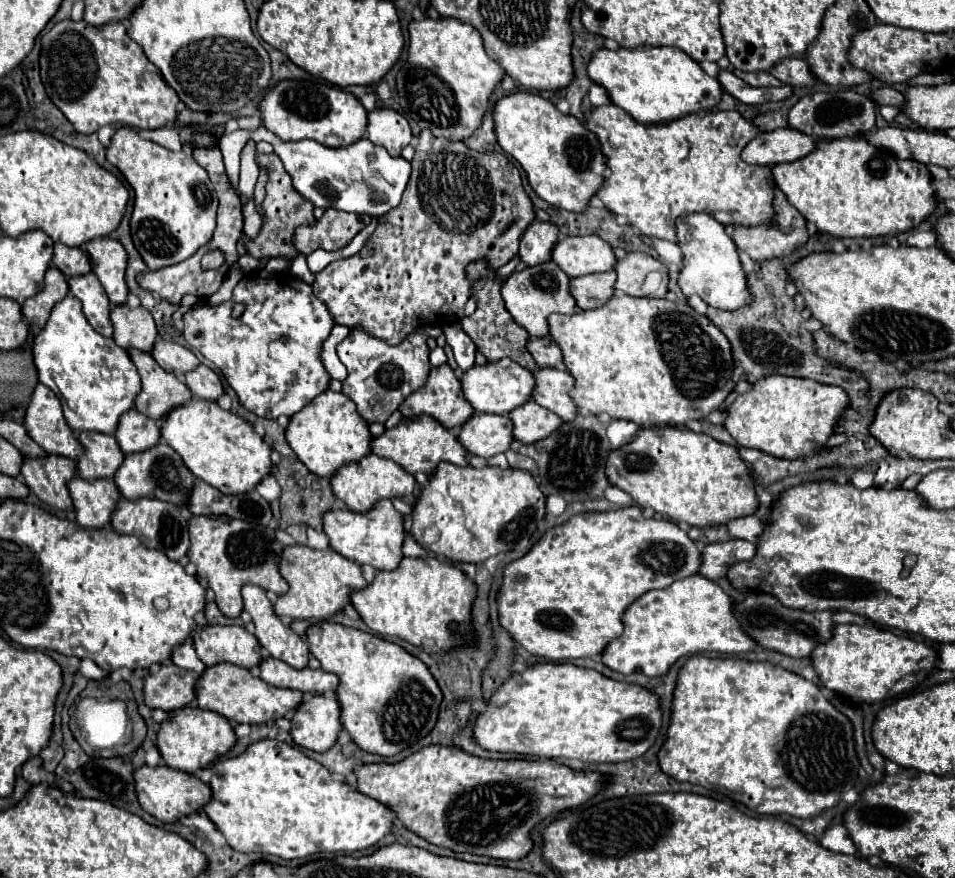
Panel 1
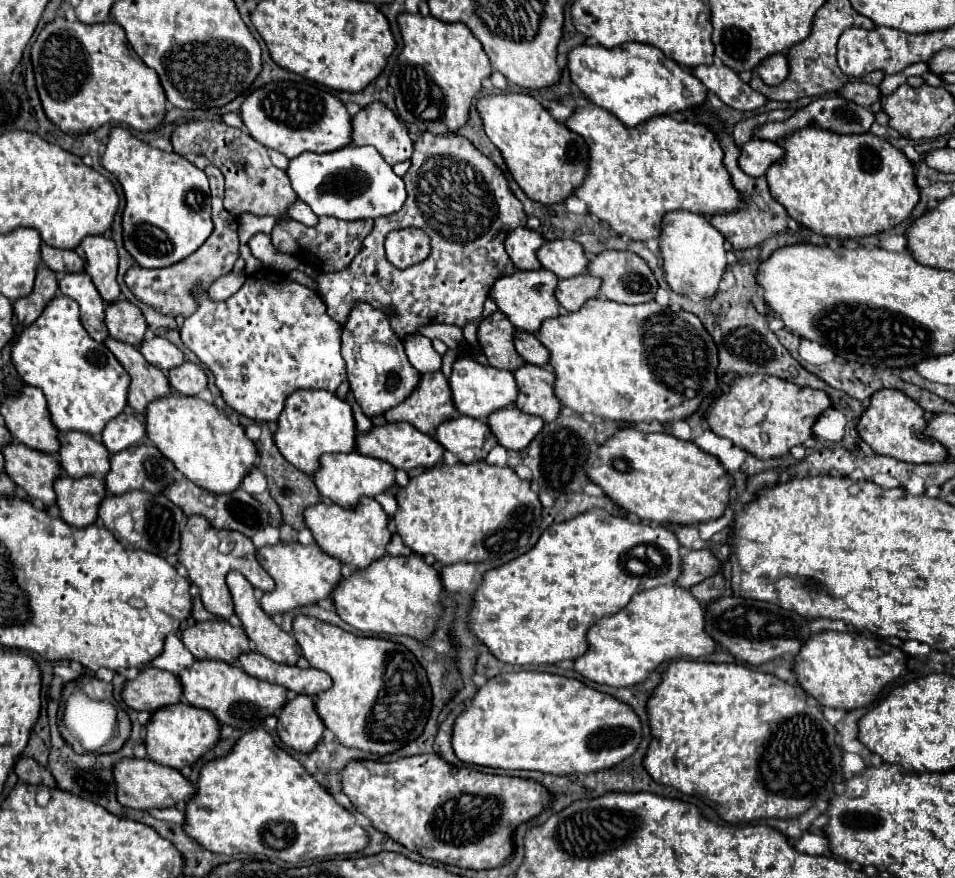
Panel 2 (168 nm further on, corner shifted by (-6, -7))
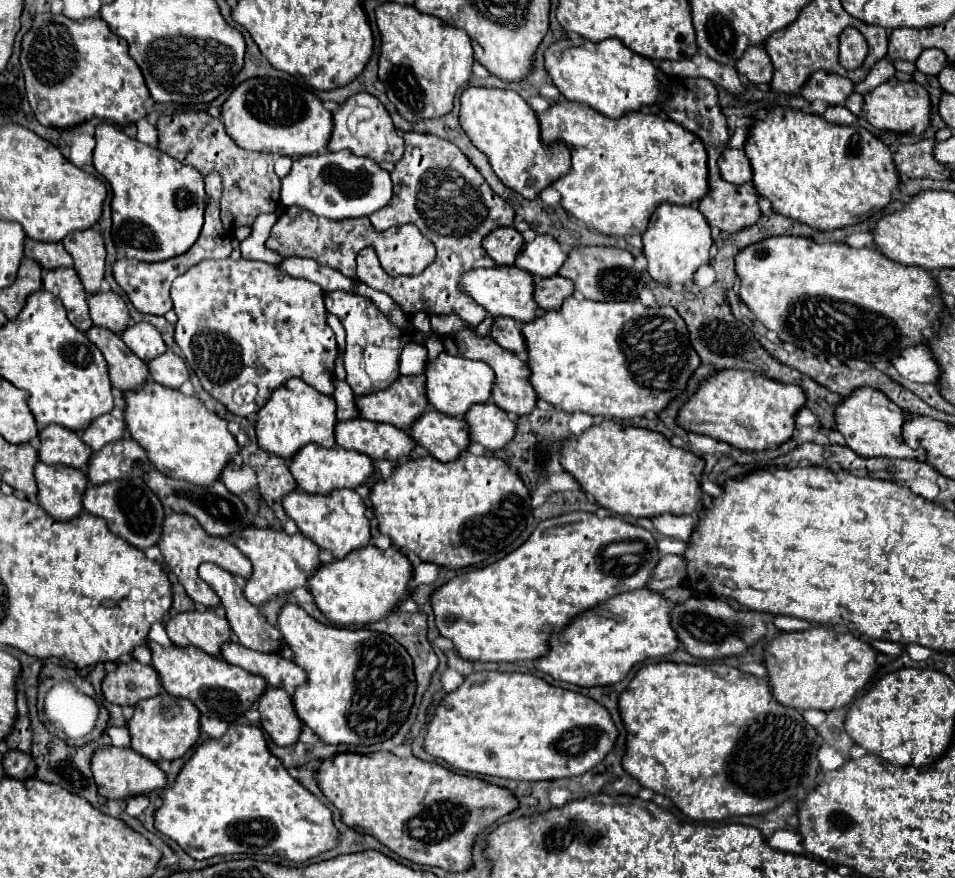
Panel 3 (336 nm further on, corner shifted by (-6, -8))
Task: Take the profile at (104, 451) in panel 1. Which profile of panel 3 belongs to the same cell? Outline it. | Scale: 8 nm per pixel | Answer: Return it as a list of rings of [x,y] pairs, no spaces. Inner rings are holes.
[[[44,427],[40,431],[40,461],[44,461],[46,465],[66,465],[66,467],[74,467],[74,469],[86,469],[90,457],[92,457],[92,449],[80,439],[80,435],[76,431],[68,431],[66,427]]]

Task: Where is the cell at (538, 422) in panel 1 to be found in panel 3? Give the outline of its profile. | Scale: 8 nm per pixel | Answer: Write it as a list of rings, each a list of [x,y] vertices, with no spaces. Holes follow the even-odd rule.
[[[494,403],[474,405],[464,419],[470,425],[470,439],[490,451],[504,449],[516,433],[516,421],[510,419],[508,413]]]

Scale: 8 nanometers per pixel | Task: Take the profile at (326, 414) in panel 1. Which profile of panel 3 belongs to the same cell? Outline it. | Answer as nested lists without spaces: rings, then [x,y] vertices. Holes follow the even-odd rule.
[[[290,379],[282,387],[278,387],[270,401],[258,411],[256,421],[256,437],[258,445],[282,459],[290,461],[302,447],[308,443],[318,443],[322,447],[336,447],[336,401],[334,397],[320,395],[316,389],[308,387],[302,379]]]

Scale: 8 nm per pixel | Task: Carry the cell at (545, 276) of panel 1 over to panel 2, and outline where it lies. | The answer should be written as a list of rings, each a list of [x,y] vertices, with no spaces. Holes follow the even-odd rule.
[[[540,268],[540,270],[514,270],[512,274],[506,274],[494,282],[494,286],[490,288],[490,298],[496,302],[498,310],[502,314],[506,314],[506,318],[518,330],[526,330],[530,334],[536,334],[546,318],[558,316],[558,312],[560,312],[560,304],[554,298],[556,282],[558,282],[558,278],[544,268]]]

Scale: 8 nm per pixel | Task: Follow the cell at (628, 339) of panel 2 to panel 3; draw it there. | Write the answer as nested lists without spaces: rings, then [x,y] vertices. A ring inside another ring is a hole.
[[[568,297],[560,309],[554,311],[546,311],[540,319],[536,319],[534,323],[526,323],[522,329],[522,335],[526,339],[526,347],[528,347],[528,367],[532,367],[532,387],[536,389],[536,393],[552,403],[554,407],[568,411],[568,413],[576,413],[576,411],[584,411],[588,415],[602,415],[606,419],[624,419],[624,421],[636,421],[642,419],[646,413],[662,413],[668,403],[672,399],[676,399],[680,393],[686,391],[690,377],[694,375],[694,371],[702,365],[700,355],[696,355],[694,347],[688,341],[688,327],[684,323],[684,319],[680,319],[680,315],[676,313],[674,307],[646,307],[642,303],[632,303],[632,301],[620,301],[620,303],[600,303],[600,301],[588,301],[588,299],[576,299],[576,297]]]

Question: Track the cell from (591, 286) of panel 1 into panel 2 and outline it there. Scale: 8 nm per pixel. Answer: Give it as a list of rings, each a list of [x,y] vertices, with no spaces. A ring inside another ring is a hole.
[[[580,274],[578,278],[566,278],[560,280],[556,286],[556,300],[558,304],[568,310],[574,312],[578,310],[588,298],[596,298],[598,296],[598,288],[600,288],[600,280],[592,278],[590,274]]]

